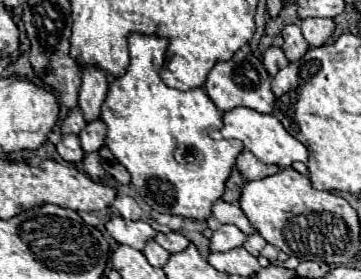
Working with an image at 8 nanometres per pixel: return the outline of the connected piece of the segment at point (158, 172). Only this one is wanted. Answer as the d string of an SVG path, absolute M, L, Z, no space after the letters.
M137 32L129 36L131 64L123 76L111 80L107 98L101 106L101 120L107 124L105 144L115 154L115 158L129 170L131 184L155 212L169 212L181 214L183 218L205 220L211 214L213 202L223 196L225 180L235 166L237 154L243 150L243 144L239 140L213 140L207 134L209 128L219 130L223 126L223 120L219 108L213 104L213 100L203 88L191 88L181 92L161 82L159 70L165 64L167 46L169 40L163 36L145 36Z

